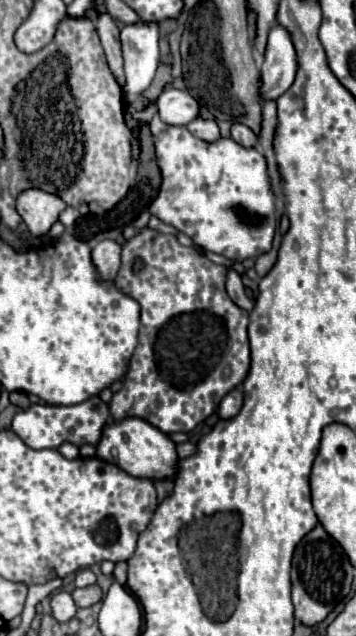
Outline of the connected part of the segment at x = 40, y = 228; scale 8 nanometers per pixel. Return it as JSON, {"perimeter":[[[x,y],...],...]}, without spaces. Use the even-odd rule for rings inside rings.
{"perimeter":[[[36,187],[22,191],[16,197],[16,211],[20,213],[28,231],[36,237],[46,235],[64,209],[66,203],[58,195],[40,191]]]}

